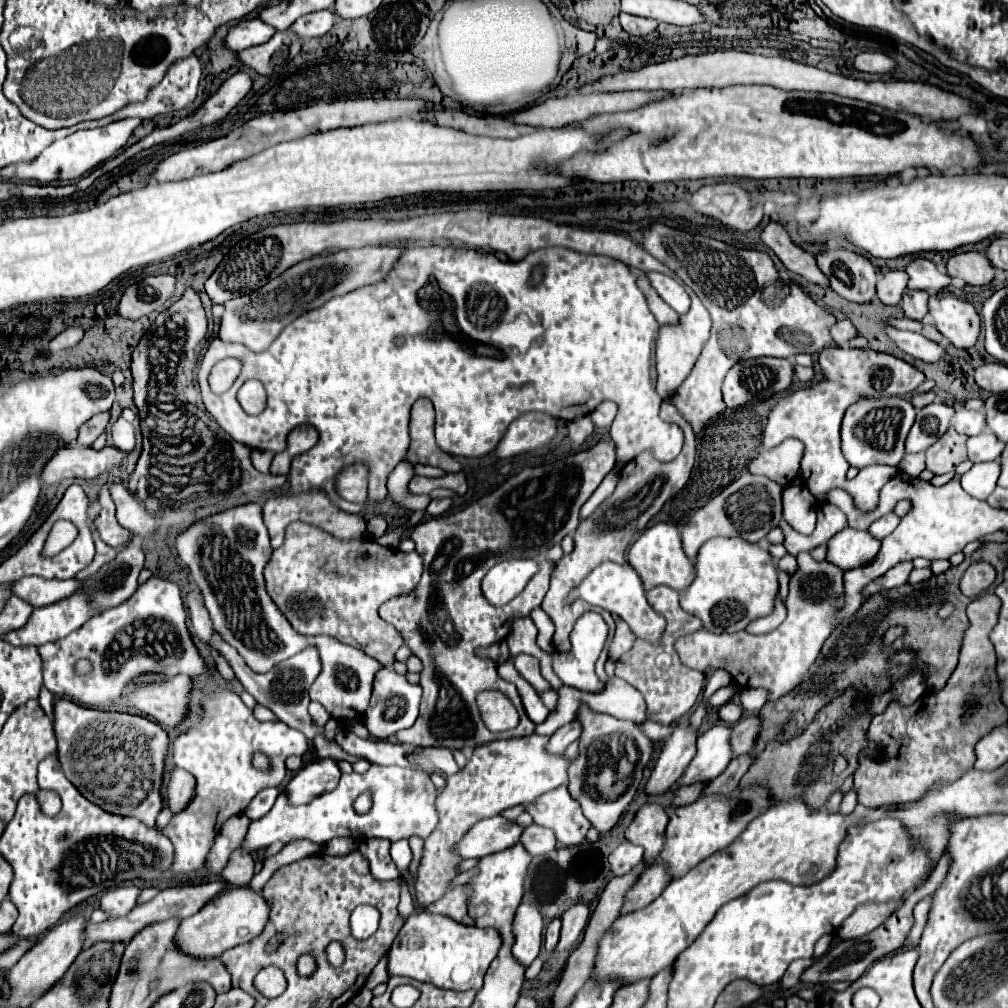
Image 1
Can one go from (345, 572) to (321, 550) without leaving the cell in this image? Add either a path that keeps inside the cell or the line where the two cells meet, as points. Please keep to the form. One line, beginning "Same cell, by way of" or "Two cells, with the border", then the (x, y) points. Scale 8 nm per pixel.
Same cell, by way of (337, 557)

